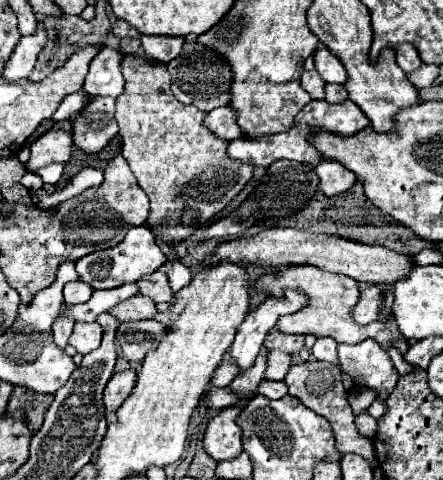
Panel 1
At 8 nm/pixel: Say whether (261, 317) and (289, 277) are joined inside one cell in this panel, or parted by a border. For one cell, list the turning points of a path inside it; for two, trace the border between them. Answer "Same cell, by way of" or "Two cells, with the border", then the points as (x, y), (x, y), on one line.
Two cells, with the border (266, 299), (284, 299), (285, 291), (289, 289), (299, 290), (307, 298), (307, 305), (300, 308), (296, 313), (281, 315), (275, 327)

